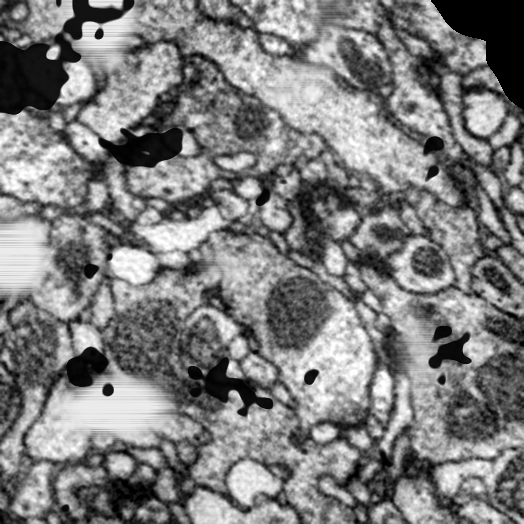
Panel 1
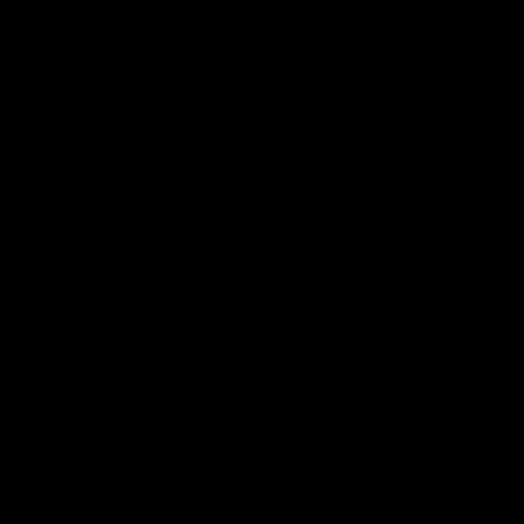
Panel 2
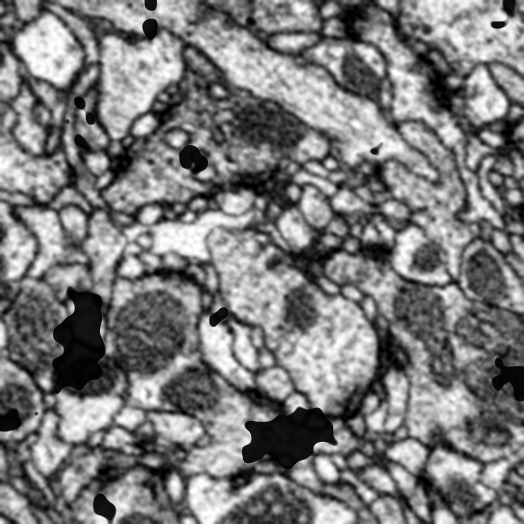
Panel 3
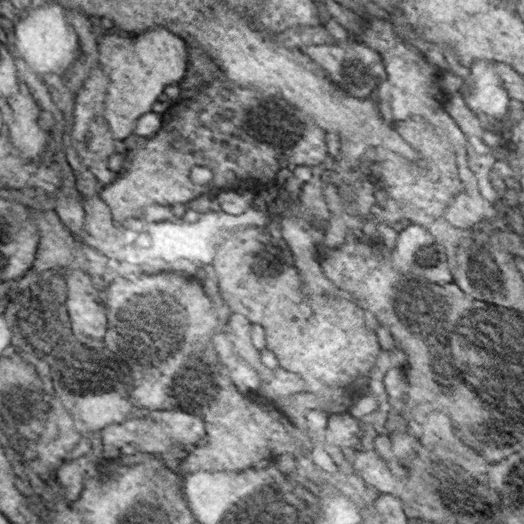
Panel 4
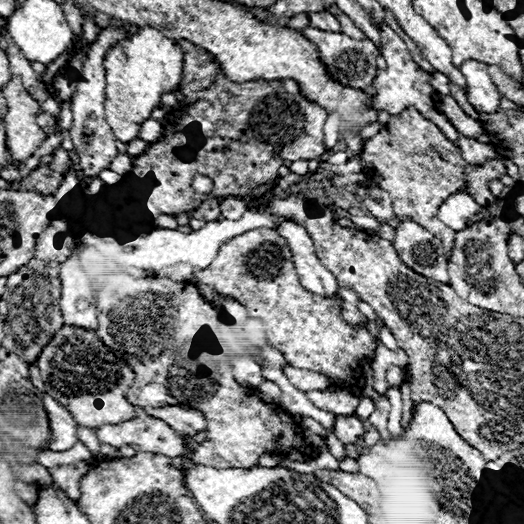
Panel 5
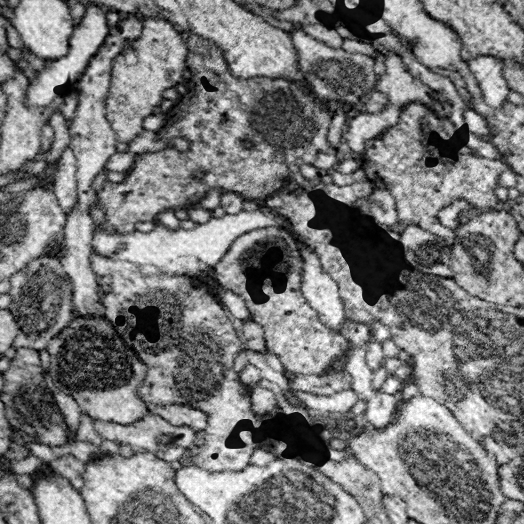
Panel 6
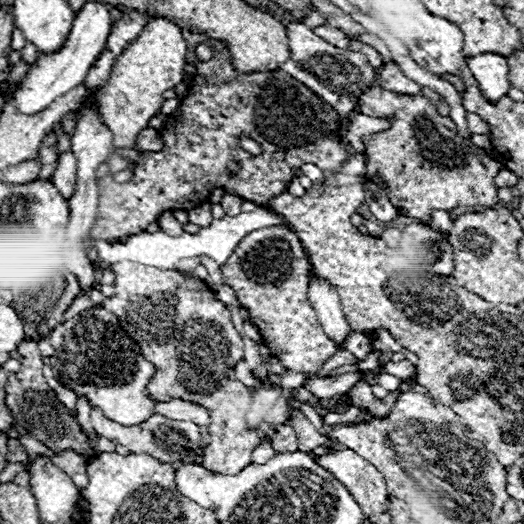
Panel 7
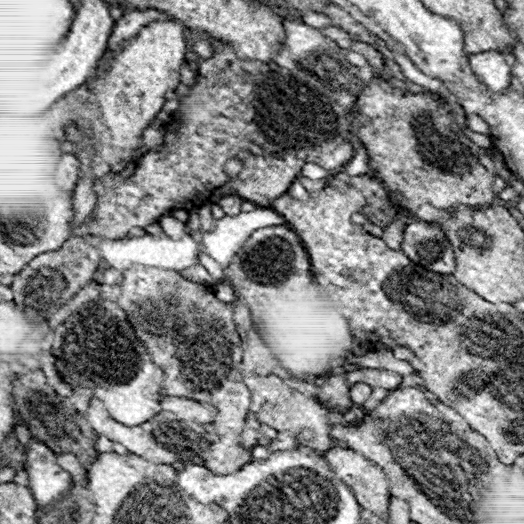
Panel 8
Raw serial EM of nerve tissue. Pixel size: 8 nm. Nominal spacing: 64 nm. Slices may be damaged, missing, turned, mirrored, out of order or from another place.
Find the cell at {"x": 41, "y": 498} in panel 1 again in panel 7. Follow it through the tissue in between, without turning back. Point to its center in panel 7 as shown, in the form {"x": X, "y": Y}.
{"x": 67, "y": 397}

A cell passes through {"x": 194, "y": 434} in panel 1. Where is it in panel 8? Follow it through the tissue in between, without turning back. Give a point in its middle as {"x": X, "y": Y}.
{"x": 185, "y": 408}

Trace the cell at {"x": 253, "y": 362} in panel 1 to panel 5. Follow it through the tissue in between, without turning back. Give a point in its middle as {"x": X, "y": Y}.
{"x": 301, "y": 380}

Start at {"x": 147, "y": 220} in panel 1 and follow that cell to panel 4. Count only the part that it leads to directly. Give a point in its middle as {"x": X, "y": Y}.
{"x": 156, "y": 213}

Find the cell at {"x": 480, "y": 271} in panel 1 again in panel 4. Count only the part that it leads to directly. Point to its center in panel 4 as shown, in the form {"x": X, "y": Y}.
{"x": 485, "y": 271}

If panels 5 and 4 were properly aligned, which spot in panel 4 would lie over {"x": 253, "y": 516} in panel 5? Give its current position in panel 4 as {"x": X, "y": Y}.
{"x": 245, "y": 516}

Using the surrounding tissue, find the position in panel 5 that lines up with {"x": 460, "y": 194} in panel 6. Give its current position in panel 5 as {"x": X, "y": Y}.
{"x": 458, "y": 192}

